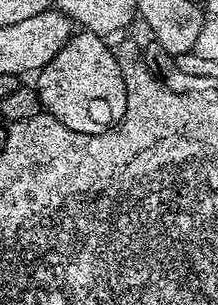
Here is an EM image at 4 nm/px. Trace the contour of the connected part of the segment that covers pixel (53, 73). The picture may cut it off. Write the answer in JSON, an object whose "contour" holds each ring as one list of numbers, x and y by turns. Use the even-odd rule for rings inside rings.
{"contour":[[76,32,37,74,40,106,67,129,84,135,115,128,127,110,127,81,121,79,112,46,103,41,98,33]]}

